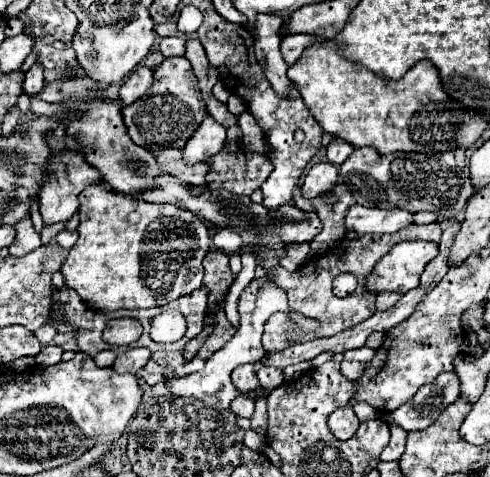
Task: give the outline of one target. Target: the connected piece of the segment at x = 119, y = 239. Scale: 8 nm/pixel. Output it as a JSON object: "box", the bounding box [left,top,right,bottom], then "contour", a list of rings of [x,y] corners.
{"box":[62,186,210,310],"contour":[[[88,186],[80,192],[80,226],[78,242],[70,248],[68,258],[62,264],[62,276],[68,288],[74,288],[78,296],[94,310],[140,310],[164,306],[180,296],[192,294],[202,284],[202,260],[210,248],[206,224],[188,210],[180,210],[172,204],[150,204],[122,196],[106,186]]]}

